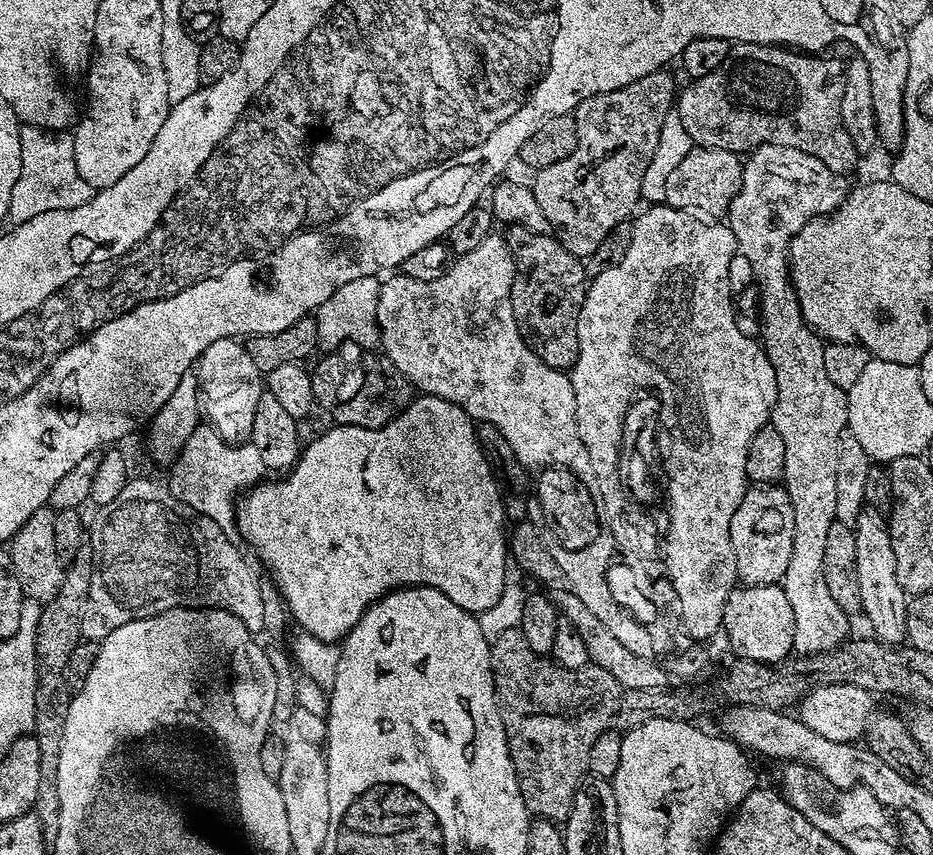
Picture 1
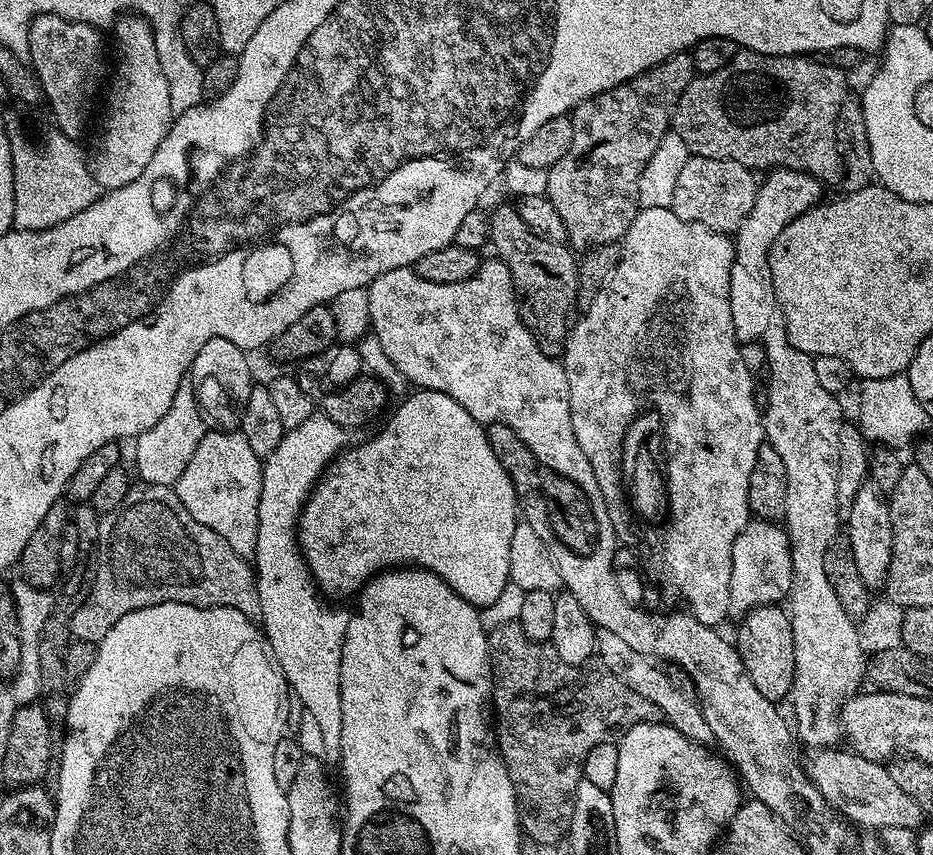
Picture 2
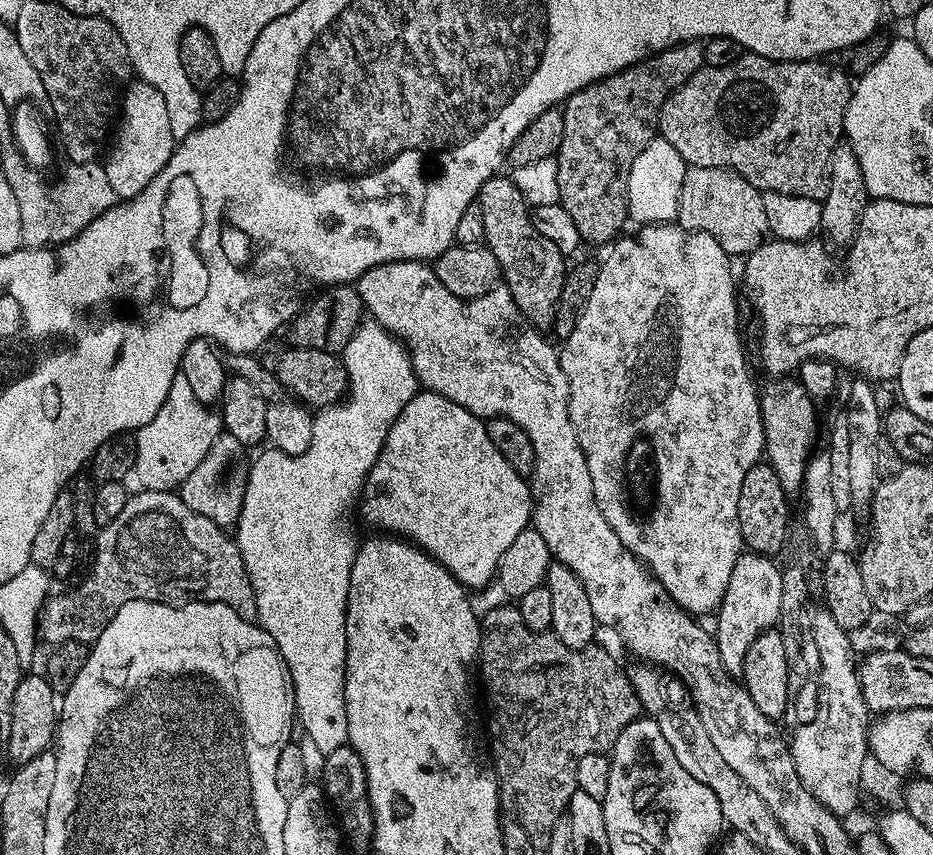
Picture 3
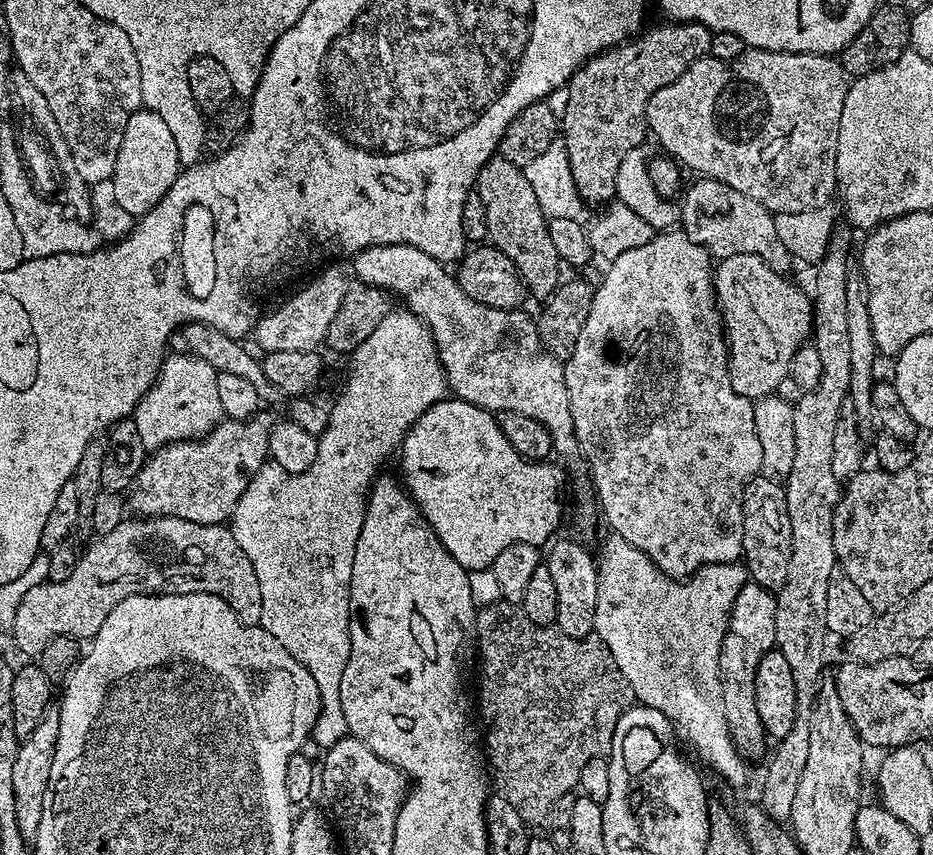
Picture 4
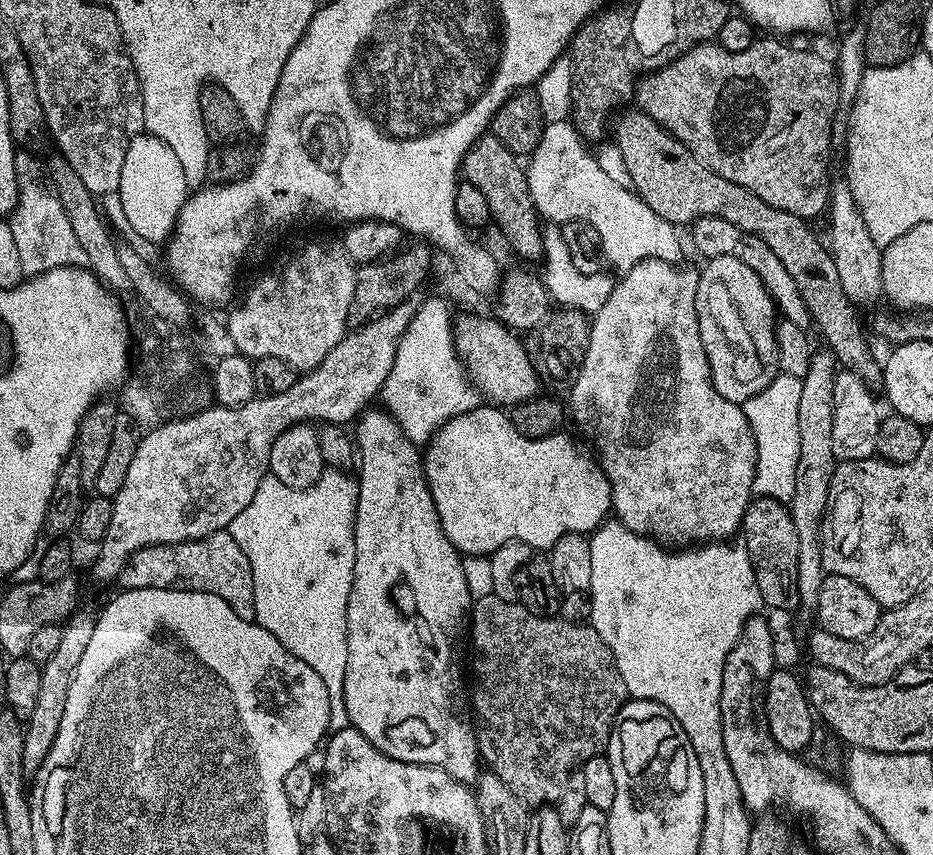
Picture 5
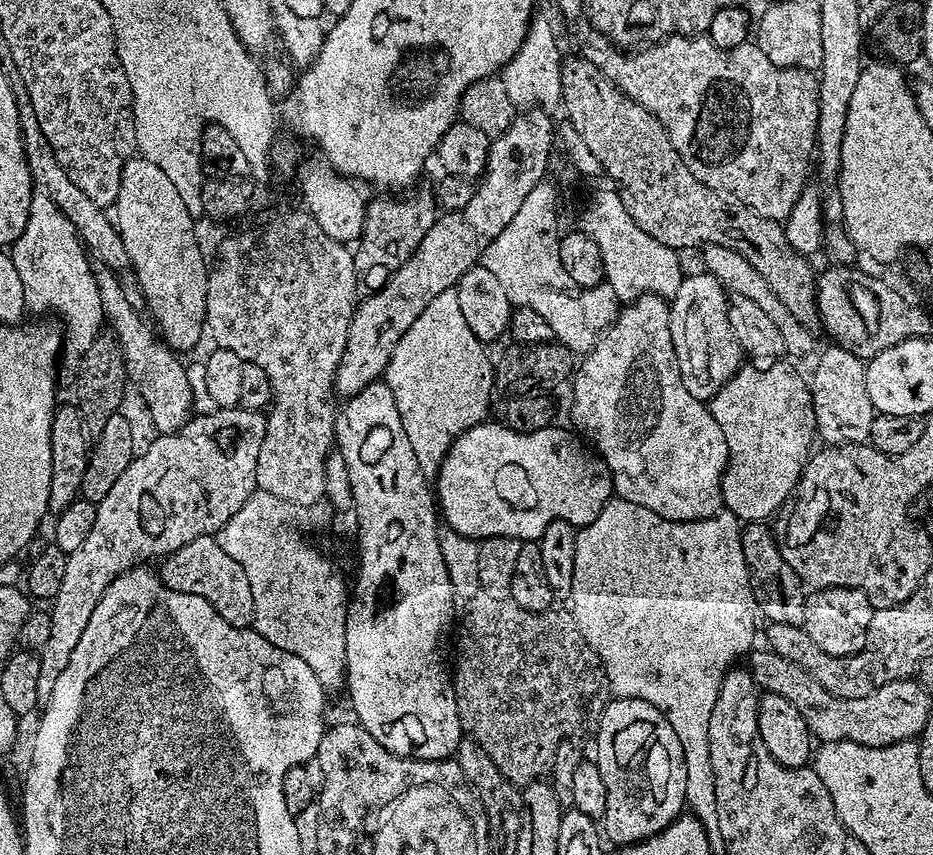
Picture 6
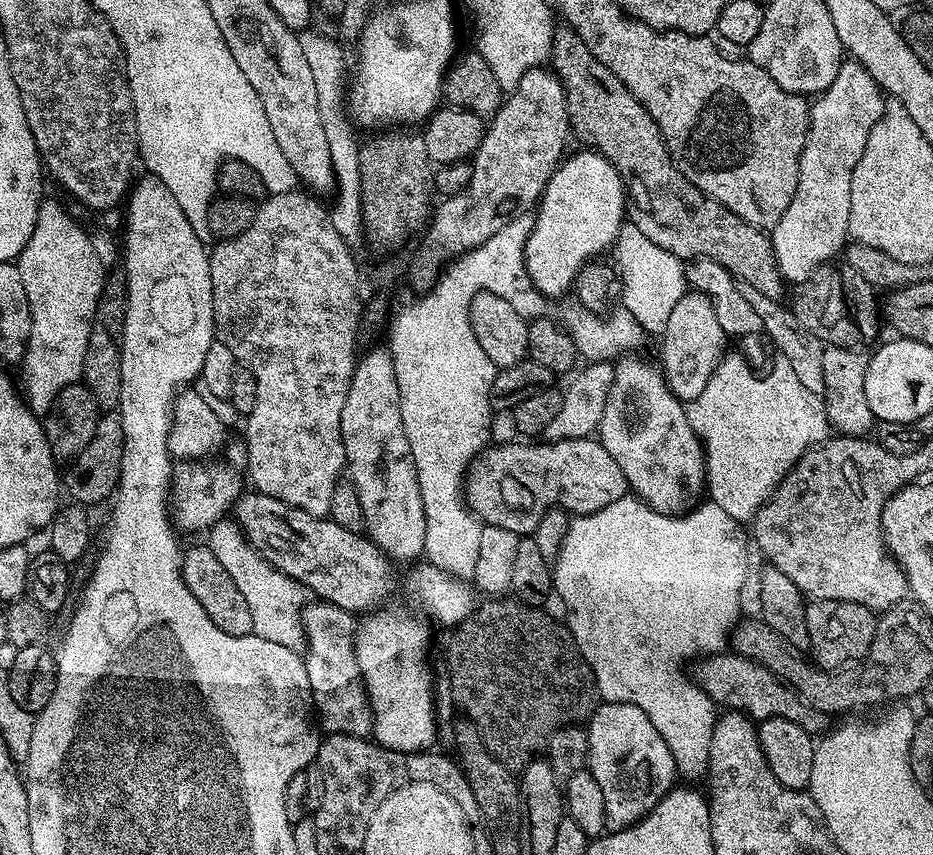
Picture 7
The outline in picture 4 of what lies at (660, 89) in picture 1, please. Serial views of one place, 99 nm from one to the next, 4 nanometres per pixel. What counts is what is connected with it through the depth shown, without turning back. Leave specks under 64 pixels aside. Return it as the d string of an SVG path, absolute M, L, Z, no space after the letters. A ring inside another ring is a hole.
M664 22L661 28L649 27L648 38L637 35L629 40L632 48L619 45L580 65L580 69L569 76L567 89L569 100L566 102L562 117L562 139L564 149L569 155L570 171L573 174L574 186L585 205L600 204L604 206L617 195L618 181L622 176L624 159L631 148L639 148L649 135L646 106L650 98L662 86L674 82L690 65L709 55L713 32L704 24L687 22Z

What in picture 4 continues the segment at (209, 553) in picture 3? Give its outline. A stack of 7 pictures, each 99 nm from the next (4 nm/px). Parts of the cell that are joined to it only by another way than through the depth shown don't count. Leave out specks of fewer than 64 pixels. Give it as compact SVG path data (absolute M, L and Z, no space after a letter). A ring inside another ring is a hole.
M145 516L143 518L126 518L118 526L114 526L114 530L110 530L110 534L93 539L93 544L89 546L85 552L79 553L74 572L70 574L70 578L66 578L66 582L54 582L48 580L44 584L36 584L33 588L28 588L24 592L24 597L16 604L16 609L12 612L12 640L16 643L16 648L20 652L25 652L25 657L36 658L54 638L59 636L73 636L75 640L81 642L91 641L92 637L98 634L98 630L102 626L102 622L106 622L106 618L110 614L110 610L114 610L114 606L118 606L118 602L122 602L131 596L170 596L173 598L211 598L217 596L222 598L230 606L230 610L234 610L234 614L243 624L259 625L260 615L262 614L262 598L261 591L258 590L258 574L254 574L254 566L250 562L250 558L246 558L246 550L242 550L242 546L238 546L238 542L232 536L231 527L224 524L199 524L198 522L186 522L182 518L170 518L169 516Z

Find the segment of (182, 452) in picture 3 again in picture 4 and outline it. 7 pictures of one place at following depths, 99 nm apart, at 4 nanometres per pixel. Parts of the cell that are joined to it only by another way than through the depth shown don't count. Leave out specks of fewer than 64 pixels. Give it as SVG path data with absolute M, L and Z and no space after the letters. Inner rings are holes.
M183 353L165 357L155 383L136 405L134 427L141 447L147 451L174 441L201 439L223 419L215 368L193 354Z

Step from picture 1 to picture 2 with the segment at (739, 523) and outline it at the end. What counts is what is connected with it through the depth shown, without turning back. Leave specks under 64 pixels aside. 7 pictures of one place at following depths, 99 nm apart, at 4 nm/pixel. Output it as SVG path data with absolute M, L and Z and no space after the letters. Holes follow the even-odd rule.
M749 519L748 525L734 538L734 550L730 558L730 606L729 613L747 614L750 610L767 604L779 605L780 599L787 597L792 590L792 547L787 531L771 519Z

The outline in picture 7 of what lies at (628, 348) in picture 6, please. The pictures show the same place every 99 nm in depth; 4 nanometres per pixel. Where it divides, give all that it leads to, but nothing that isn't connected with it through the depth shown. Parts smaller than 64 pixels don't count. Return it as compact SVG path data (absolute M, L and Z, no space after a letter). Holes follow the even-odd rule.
M625 355L619 361L621 364L615 365L614 382L606 398L606 410L602 410L598 439L602 446L606 446L606 450L610 450L610 458L618 462L622 474L626 474L626 482L635 499L643 500L656 512L680 514L691 509L705 491L704 445L690 426L685 405L668 388L661 369L655 363L647 364L636 356Z

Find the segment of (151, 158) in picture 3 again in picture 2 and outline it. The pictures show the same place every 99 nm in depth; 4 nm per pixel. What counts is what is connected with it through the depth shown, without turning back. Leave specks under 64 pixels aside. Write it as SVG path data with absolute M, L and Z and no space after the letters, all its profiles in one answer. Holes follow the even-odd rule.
M124 14L115 21L116 28L116 73L111 73L112 89L108 92L108 117L104 120L104 137L96 148L96 153L91 153L90 167L94 178L101 186L101 189L111 190L121 188L138 178L146 166L150 166L150 158L154 158L154 152L158 146L162 146L162 140L172 129L174 113L170 106L170 86L166 82L158 50L156 39L152 36L152 25L142 16L135 14Z

